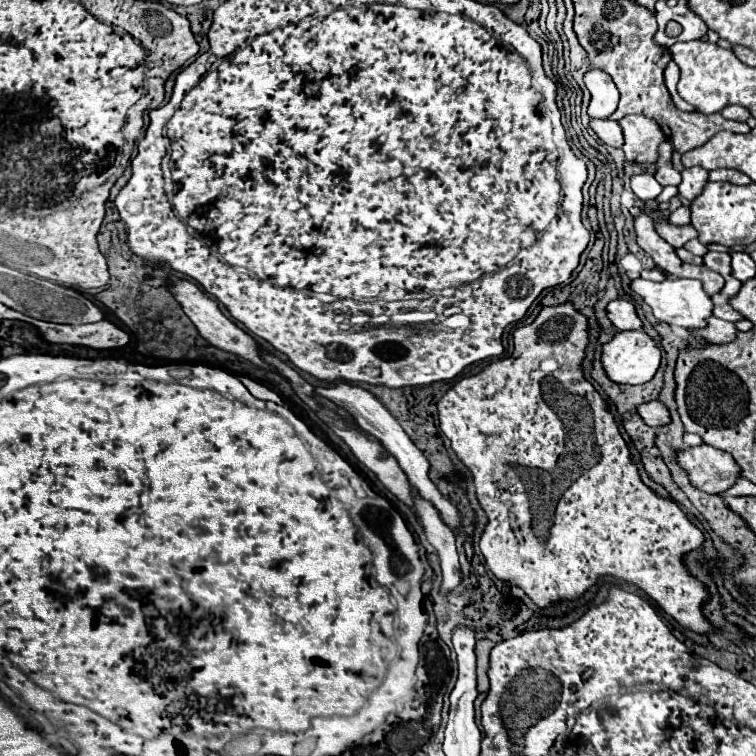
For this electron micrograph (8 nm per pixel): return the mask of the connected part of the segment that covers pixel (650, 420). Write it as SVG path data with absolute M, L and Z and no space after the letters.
M658 400L646 402L646 404L638 406L638 414L644 418L644 422L648 426L654 426L654 428L670 424L670 412L668 412L668 408L666 408L666 404L662 404Z

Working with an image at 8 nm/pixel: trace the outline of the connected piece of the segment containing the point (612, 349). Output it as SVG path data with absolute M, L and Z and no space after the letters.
M618 332L602 348L602 364L610 380L618 384L646 384L662 360L660 346L644 332Z

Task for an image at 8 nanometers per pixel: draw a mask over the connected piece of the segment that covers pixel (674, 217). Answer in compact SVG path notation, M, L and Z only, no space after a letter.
M680 206L668 216L668 221L678 226L690 224L690 208Z

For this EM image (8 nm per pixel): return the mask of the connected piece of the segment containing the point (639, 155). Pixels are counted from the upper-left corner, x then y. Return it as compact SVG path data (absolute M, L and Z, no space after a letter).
M626 116L618 120L624 130L624 154L628 162L656 162L658 144L664 138L658 124L644 116Z

